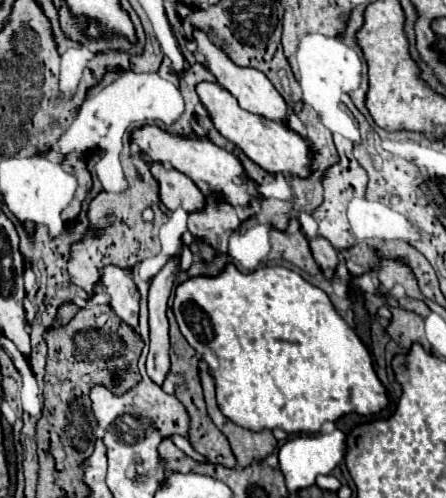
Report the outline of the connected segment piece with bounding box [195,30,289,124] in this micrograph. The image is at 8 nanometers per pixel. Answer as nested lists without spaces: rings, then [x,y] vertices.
[[[195,30],[195,42],[197,42],[197,52],[201,56],[205,56],[205,66],[211,70],[211,74],[215,74],[217,82],[237,98],[241,108],[245,108],[245,110],[249,110],[249,112],[253,112],[257,116],[263,116],[267,120],[287,124],[287,116],[289,116],[287,102],[283,100],[283,96],[275,90],[275,86],[267,80],[267,76],[263,72],[253,70],[253,68],[239,68],[239,66],[235,66],[227,58],[227,54],[219,46],[209,42],[209,36],[205,32],[201,32],[201,30]]]

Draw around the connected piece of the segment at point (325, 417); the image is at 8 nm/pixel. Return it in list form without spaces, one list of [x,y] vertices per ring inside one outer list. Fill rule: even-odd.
[[[229,264],[217,278],[205,278],[203,276],[203,278],[185,280],[175,290],[173,312],[175,312],[175,318],[179,322],[181,334],[187,338],[187,342],[201,354],[201,358],[213,370],[213,378],[215,378],[215,384],[217,384],[217,404],[219,404],[219,410],[231,422],[235,422],[237,426],[243,426],[243,428],[253,430],[253,432],[281,428],[287,434],[317,434],[325,422],[335,422],[335,420],[339,420],[345,414],[353,414],[355,412],[355,414],[361,414],[361,416],[369,416],[369,414],[379,414],[381,410],[385,410],[389,406],[387,390],[381,384],[381,380],[379,380],[379,376],[377,376],[377,372],[373,368],[371,354],[365,348],[365,344],[359,340],[355,330],[349,328],[347,322],[337,314],[337,310],[333,308],[329,296],[321,288],[309,284],[297,272],[293,272],[289,268],[273,266],[273,268],[259,268],[259,270],[251,272],[251,274],[243,274],[233,264]]]

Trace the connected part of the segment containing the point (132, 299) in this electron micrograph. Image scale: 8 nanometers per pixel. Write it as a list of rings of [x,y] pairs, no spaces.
[[[105,266],[101,286],[111,296],[111,308],[117,314],[117,318],[127,324],[131,330],[139,328],[139,290],[133,282],[133,278],[117,268],[117,266]]]

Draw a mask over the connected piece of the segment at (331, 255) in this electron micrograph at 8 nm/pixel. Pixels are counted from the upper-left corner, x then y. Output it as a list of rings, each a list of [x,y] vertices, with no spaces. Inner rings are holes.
[[[309,238],[315,262],[321,266],[323,272],[337,272],[339,268],[339,258],[337,258],[337,250],[327,244],[327,240],[323,238]]]

